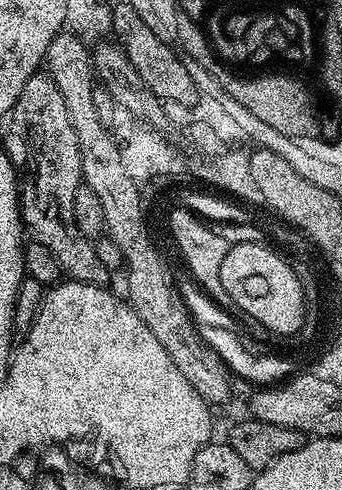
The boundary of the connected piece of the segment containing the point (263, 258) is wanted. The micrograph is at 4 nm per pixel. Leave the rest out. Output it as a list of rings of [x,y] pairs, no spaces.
[[[262,242],[230,245],[224,262],[220,262],[220,282],[233,307],[253,322],[264,322],[267,333],[294,336],[303,331],[307,310],[300,276],[289,259],[286,261],[280,253],[265,246]]]

